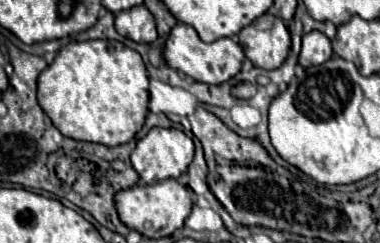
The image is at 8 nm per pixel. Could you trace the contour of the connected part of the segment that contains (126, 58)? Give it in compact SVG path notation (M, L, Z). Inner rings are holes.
M119 41L69 43L39 75L39 105L65 137L109 147L123 145L143 127L149 111L145 63L137 51Z

